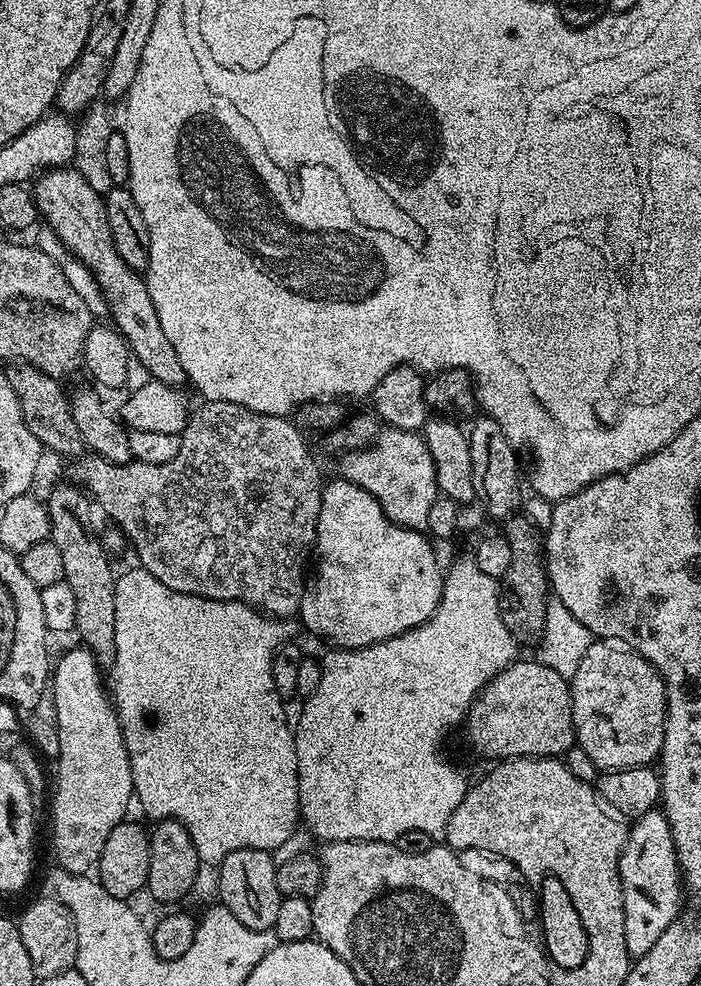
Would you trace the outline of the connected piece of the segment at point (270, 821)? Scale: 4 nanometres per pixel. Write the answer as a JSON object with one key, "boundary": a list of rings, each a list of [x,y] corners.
{"boundary":[[[133,566],[129,572],[120,572],[116,578],[114,594],[114,646],[116,657],[110,665],[110,696],[114,701],[116,716],[120,720],[120,729],[126,742],[126,754],[130,758],[132,791],[135,803],[149,816],[149,821],[177,820],[186,826],[194,850],[198,850],[201,865],[219,866],[226,854],[234,850],[262,850],[272,852],[280,848],[296,832],[296,824],[301,823],[300,799],[298,798],[298,754],[293,725],[288,725],[288,716],[284,713],[285,701],[281,700],[278,690],[274,690],[272,659],[283,644],[289,643],[298,629],[292,618],[273,618],[241,600],[211,600],[194,594],[182,594],[162,586],[154,574],[146,569]]]}

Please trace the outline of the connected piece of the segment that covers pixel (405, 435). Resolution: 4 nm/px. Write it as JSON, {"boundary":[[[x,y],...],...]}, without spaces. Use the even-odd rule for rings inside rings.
{"boundary":[[[397,428],[381,431],[366,448],[343,457],[343,479],[352,480],[362,490],[374,496],[382,506],[387,520],[415,532],[424,532],[430,522],[430,506],[434,506],[438,491],[434,460],[423,435]]]}

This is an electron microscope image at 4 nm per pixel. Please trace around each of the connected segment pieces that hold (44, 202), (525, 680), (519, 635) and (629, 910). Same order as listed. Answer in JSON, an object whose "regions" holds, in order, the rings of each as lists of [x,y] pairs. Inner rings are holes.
{"regions":[[[[75,167],[49,168],[41,172],[34,181],[36,211],[39,219],[64,244],[67,252],[71,252],[80,260],[99,284],[104,300],[108,303],[108,316],[117,332],[128,344],[131,359],[136,360],[148,371],[151,379],[162,382],[171,388],[180,388],[188,384],[186,370],[182,370],[182,362],[178,354],[174,354],[174,346],[170,338],[162,331],[162,322],[158,322],[158,310],[154,310],[154,302],[150,298],[147,281],[132,268],[126,266],[114,248],[110,237],[109,222],[106,221],[104,202],[101,193],[96,192],[91,184]]],[[[517,659],[515,664],[499,672],[472,701],[472,709],[466,717],[467,728],[473,742],[480,747],[480,752],[484,756],[563,757],[564,753],[576,744],[576,731],[572,721],[572,689],[569,681],[564,680],[562,674],[554,674],[554,670],[541,664],[539,659]]],[[[513,514],[503,521],[502,534],[510,542],[510,570],[502,578],[500,613],[506,630],[521,645],[539,641],[542,626],[546,626],[546,606],[550,599],[548,569],[542,532],[526,517]]],[[[653,810],[631,821],[620,855],[620,881],[622,910],[626,914],[626,950],[629,957],[635,958],[647,954],[682,912],[680,864],[676,861],[670,822],[663,811]]]]}

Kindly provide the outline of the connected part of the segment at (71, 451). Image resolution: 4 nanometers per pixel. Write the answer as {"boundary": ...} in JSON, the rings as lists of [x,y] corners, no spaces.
{"boundary":[[[13,363],[7,369],[10,386],[14,386],[14,394],[18,394],[18,406],[22,406],[22,418],[38,438],[38,442],[48,451],[57,452],[60,456],[76,458],[85,451],[82,434],[78,434],[78,426],[72,417],[72,402],[69,393],[64,393],[64,384],[48,376],[28,364]]]}

